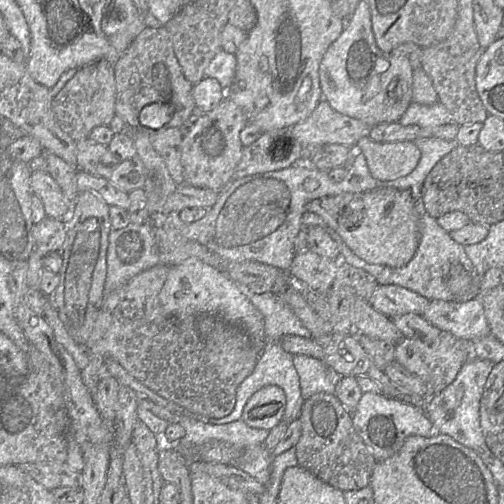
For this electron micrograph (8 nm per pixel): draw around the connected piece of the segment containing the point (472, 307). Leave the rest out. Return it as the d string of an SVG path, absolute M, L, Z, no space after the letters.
M478 297L464 302L429 300L422 317L460 340L473 341L490 334L484 308Z

